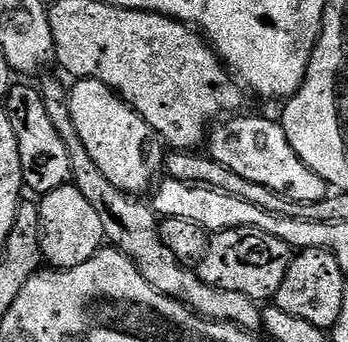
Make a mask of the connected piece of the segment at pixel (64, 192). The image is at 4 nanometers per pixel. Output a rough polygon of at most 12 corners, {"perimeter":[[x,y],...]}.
{"perimeter":[[73,184],[38,199],[43,261],[77,268],[105,239]]}

